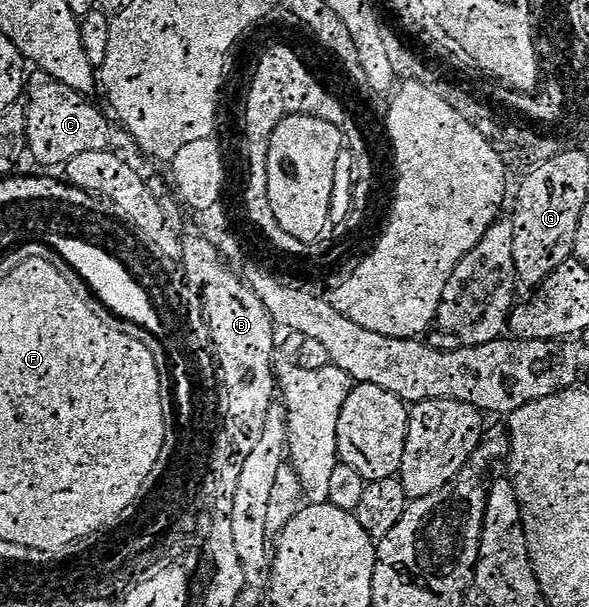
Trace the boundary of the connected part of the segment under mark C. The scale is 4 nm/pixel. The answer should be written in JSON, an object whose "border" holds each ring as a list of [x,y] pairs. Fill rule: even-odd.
{"border":[[[35,69],[29,75],[24,91],[24,142],[36,161],[62,168],[83,152],[100,152],[111,145],[110,122],[90,101],[43,70]]]}

